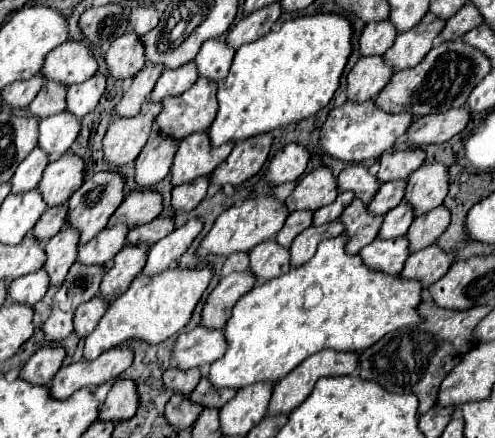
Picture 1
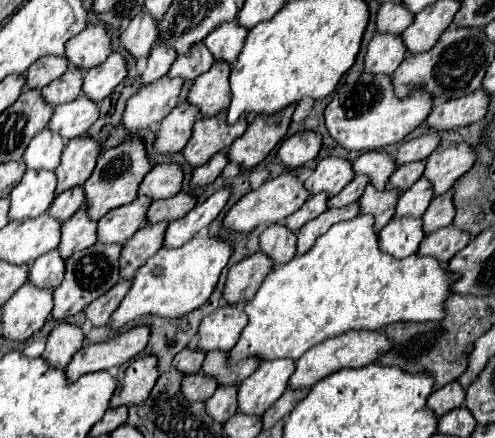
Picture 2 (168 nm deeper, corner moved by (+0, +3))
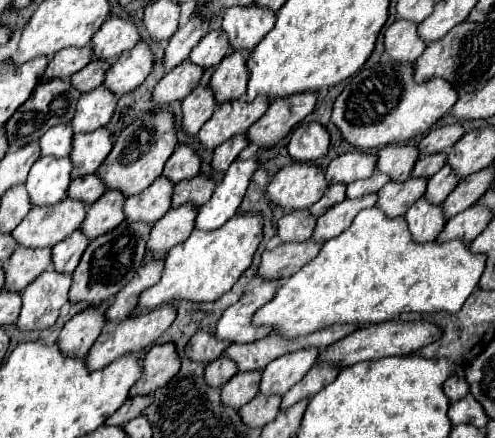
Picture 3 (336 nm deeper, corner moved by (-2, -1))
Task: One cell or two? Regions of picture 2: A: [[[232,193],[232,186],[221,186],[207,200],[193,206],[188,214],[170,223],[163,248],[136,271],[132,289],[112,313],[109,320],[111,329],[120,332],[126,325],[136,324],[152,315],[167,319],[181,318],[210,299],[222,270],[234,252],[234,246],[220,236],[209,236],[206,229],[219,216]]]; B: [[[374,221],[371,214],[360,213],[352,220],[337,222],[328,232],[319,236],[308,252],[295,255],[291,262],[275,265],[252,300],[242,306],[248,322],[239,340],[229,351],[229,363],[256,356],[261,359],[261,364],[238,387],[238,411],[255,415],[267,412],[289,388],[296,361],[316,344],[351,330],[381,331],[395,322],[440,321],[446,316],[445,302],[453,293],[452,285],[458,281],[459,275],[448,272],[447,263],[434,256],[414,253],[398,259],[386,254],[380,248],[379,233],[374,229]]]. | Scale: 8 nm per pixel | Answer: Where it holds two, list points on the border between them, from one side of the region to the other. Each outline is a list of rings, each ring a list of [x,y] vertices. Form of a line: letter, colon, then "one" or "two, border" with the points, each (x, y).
A: two, border (205, 231), (194, 235), (177, 247), (163, 247)
B: two, border (261, 361), (280, 357), (289, 357), (295, 361)

